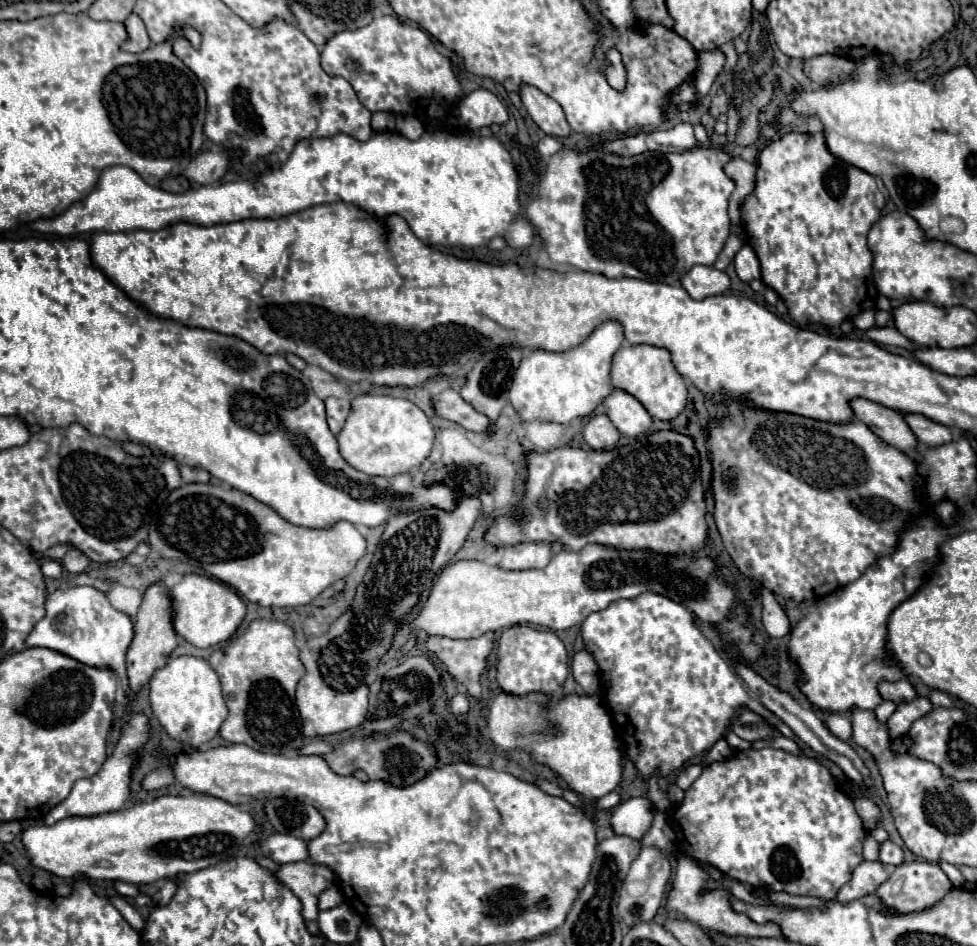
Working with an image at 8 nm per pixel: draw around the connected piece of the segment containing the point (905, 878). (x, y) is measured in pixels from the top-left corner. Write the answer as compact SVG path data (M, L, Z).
M914 861L914 863L902 863L894 867L888 881L878 887L876 895L894 911L922 911L924 907L932 907L932 903L938 903L950 889L952 883L936 863Z

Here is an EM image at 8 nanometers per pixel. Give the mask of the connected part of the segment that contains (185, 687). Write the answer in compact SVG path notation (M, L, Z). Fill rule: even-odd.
M170 657L150 679L150 705L166 733L188 749L198 749L218 735L228 709L220 691L220 679L208 661L200 657Z

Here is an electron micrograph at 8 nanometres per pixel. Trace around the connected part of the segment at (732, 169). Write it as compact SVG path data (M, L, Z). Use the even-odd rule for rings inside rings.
M732 157L732 159L724 165L724 171L726 171L726 175L728 175L728 177L734 181L734 185L736 185L734 193L730 195L728 213L730 213L732 225L742 227L740 207L742 207L744 199L746 199L746 197L752 193L752 189L754 189L754 183L756 183L756 165L744 161L742 157Z

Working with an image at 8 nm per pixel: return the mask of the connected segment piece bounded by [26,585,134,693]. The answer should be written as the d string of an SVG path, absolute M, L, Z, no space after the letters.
M76 585L68 589L56 589L46 597L46 617L32 629L26 645L58 651L88 667L108 669L118 675L124 693L128 693L126 651L132 643L132 637L134 625L130 615L114 609L106 593L90 585Z

